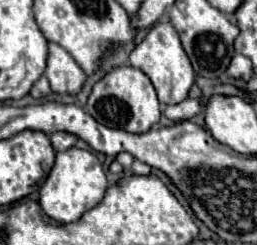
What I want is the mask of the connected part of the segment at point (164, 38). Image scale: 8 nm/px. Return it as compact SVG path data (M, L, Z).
M157 22L155 26L151 26L147 36L129 54L129 62L131 62L133 68L139 68L149 76L149 80L153 82L153 86L157 90L157 96L159 96L161 104L179 104L179 102L183 102L187 98L189 88L195 82L193 66L187 58L187 54L183 54L179 34L171 26L171 22Z

